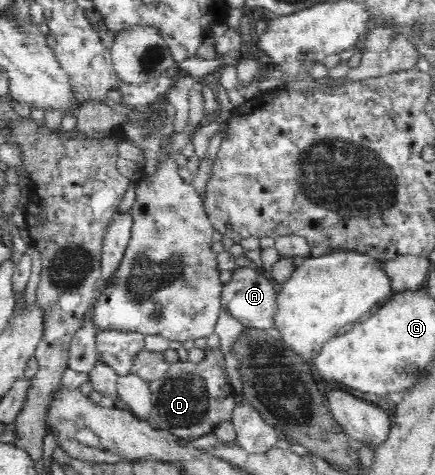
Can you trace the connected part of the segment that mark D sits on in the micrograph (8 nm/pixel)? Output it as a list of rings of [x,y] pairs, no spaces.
[[[222,347],[208,348],[204,358],[197,363],[192,361],[178,361],[170,363],[164,373],[164,384],[155,397],[155,408],[158,410],[158,420],[166,430],[182,440],[191,441],[214,433],[215,428],[231,420],[236,408],[234,387],[230,384],[226,373],[224,350]]]

